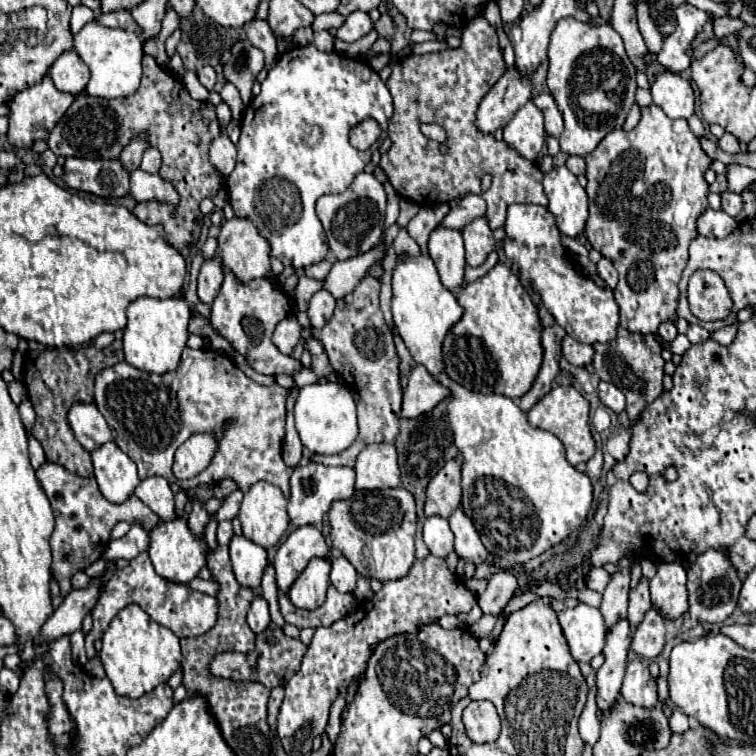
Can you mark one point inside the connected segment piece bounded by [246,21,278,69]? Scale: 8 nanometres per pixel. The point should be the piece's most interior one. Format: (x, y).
(259, 34)

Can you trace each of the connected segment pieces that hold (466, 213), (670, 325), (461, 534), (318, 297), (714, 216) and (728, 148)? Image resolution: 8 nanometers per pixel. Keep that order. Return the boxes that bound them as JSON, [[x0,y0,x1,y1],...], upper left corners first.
[[442,195,486,229],[658,321,678,343],[450,507,488,565],[308,289,336,327],[698,209,738,237],[718,133,738,153]]

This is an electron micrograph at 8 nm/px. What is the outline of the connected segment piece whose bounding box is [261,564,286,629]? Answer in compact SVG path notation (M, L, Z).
M271 564L266 566L264 570L262 580L262 597L266 599L269 605L269 612L271 621L274 621L280 629L286 625L286 621L280 617L280 609L278 603L278 587L275 582L275 570Z

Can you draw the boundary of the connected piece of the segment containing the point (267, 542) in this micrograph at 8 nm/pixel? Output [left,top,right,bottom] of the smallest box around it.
[238,481,290,549]

